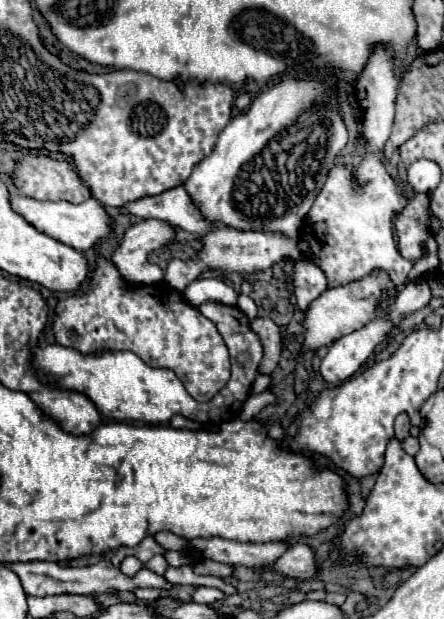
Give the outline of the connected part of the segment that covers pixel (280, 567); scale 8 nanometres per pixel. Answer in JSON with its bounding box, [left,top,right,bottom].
[271,544,319,580]

